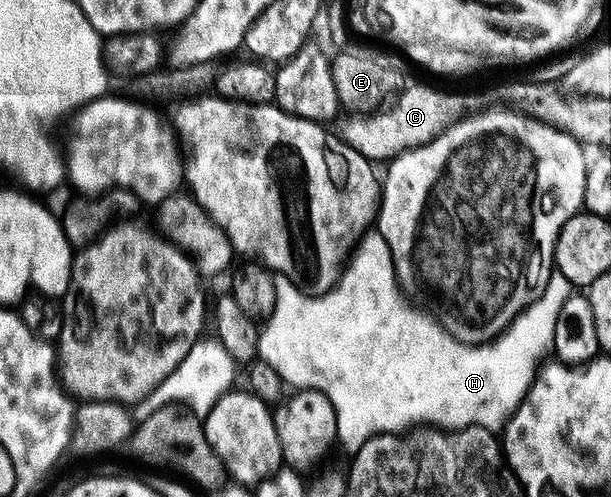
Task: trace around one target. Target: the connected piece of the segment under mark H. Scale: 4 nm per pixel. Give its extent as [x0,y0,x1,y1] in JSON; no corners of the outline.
[257,232,538,456]

